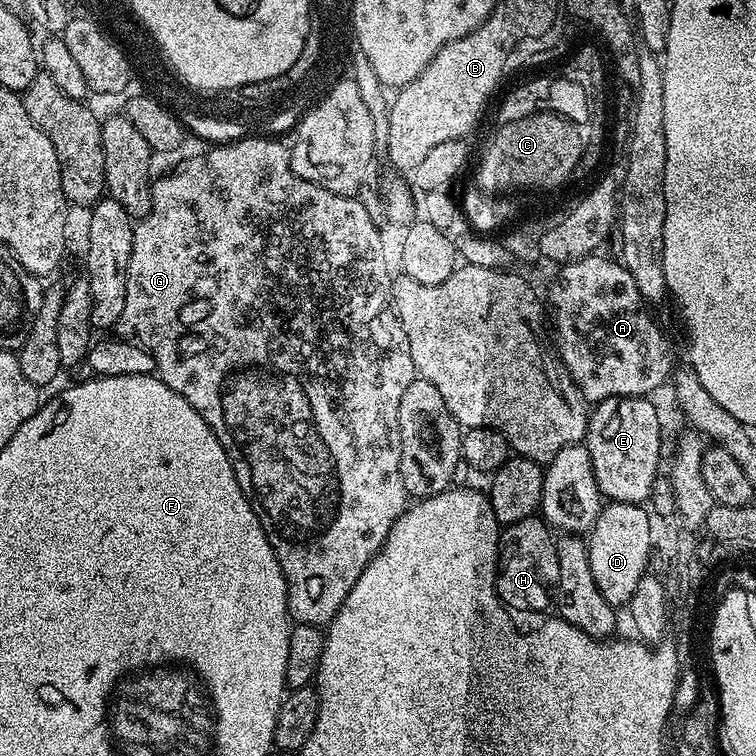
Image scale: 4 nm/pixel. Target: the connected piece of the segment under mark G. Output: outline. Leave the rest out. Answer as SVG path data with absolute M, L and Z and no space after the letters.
M245 138L231 142L221 142L212 146L209 152L204 152L201 156L192 156L185 164L176 164L174 170L161 175L152 185L152 205L150 214L146 214L133 227L132 249L130 250L130 266L126 270L126 307L122 310L122 318L118 318L114 329L115 335L121 340L129 340L131 344L141 344L154 358L156 372L160 381L170 390L174 390L214 430L218 442L226 450L230 462L234 466L234 474L238 478L238 486L252 502L252 509L258 514L258 518L264 527L266 538L276 555L278 566L282 566L282 574L288 583L288 615L296 624L311 624L326 626L334 618L334 614L340 612L342 602L348 601L350 590L355 588L362 570L372 563L376 556L376 551L384 544L388 535L388 529L392 523L409 507L410 497L406 486L402 486L402 476L400 474L400 435L398 434L398 406L402 403L402 394L406 394L406 386L410 382L417 380L414 358L410 358L410 338L406 338L406 330L402 330L402 322L396 313L396 307L392 304L392 282L393 273L388 273L388 260L384 257L384 240L380 237L380 224L367 213L366 206L362 204L356 196L343 196L334 194L314 182L306 182L306 178L298 178L290 166L288 157L289 149L280 145L281 141L276 138Z

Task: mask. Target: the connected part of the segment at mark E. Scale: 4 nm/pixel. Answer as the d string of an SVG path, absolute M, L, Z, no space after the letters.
M615 396L599 401L591 409L588 433L582 443L590 450L590 462L594 466L594 478L605 501L618 504L643 505L649 499L660 471L660 416L651 399L642 396Z

